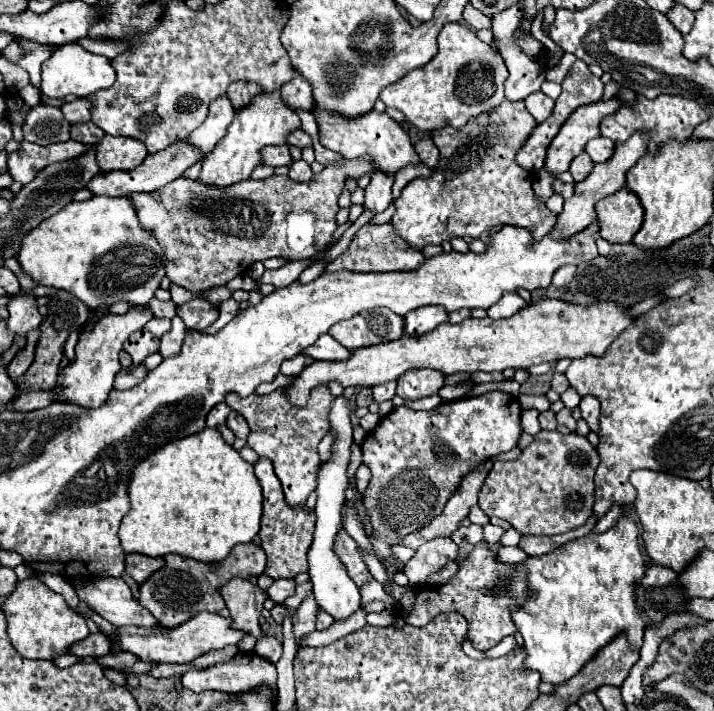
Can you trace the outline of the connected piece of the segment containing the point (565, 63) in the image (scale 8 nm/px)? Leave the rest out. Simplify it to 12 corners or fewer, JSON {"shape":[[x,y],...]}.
{"shape":[[564,54],[546,80],[562,84],[576,56]]}

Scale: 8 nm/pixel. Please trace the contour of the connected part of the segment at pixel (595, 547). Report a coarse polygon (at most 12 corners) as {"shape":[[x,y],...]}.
{"shape":[[628,514],[528,556],[528,670],[566,682],[626,632],[644,578]]}

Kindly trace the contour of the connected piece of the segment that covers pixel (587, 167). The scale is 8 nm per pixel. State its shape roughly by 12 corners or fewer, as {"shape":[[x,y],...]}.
{"shape":[[584,152],[572,160],[568,172],[574,182],[592,172],[594,162]]}

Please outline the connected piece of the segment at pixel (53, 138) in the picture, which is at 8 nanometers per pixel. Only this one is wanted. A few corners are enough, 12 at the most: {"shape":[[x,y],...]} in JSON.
{"shape":[[36,104],[24,120],[24,140],[70,140],[70,124],[56,106]]}

